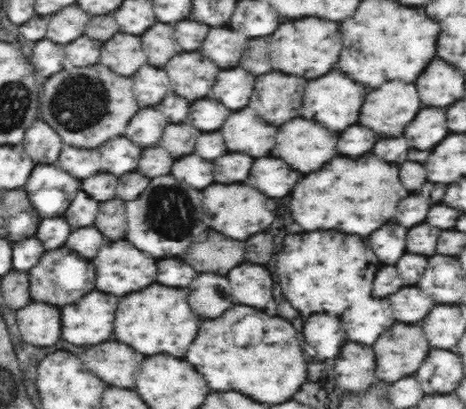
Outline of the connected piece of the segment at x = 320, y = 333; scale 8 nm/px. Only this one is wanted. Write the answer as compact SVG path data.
M314 314L304 324L304 338L312 348L316 348L320 360L334 360L346 342L346 332L338 318Z

